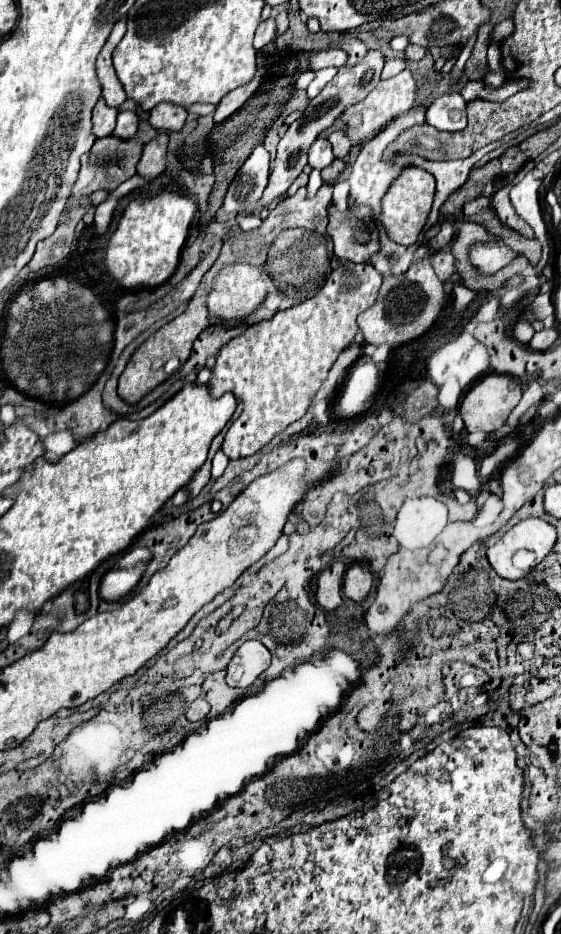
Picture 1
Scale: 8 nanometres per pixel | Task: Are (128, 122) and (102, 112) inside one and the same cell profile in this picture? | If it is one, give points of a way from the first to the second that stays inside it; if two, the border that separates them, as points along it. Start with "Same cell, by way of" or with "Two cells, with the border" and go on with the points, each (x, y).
Two cells, with the border (112, 135), (116, 126), (117, 116), (119, 112)

